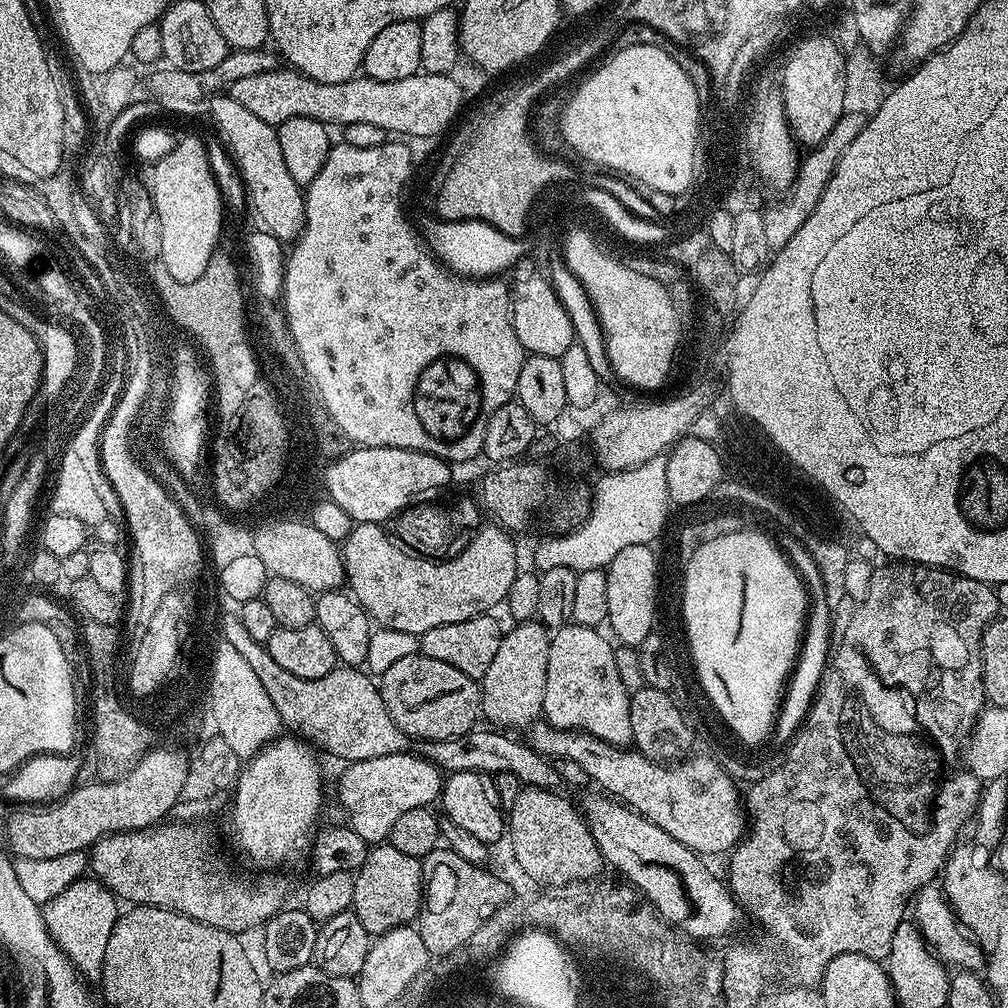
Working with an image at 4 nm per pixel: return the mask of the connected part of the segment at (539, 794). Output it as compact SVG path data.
M521 787L517 800L512 808L506 812L506 840L512 843L510 848L511 859L520 856L515 867L524 864L522 868L528 868L532 876L537 880L544 880L541 886L546 884L572 884L572 880L584 880L584 876L592 876L596 872L596 864L606 864L601 856L598 846L588 827L588 821L584 819L581 809L576 808L564 796L559 796L559 791L535 787Z

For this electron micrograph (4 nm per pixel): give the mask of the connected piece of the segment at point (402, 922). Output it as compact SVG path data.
M380 842L369 851L366 862L355 873L351 911L369 934L388 932L391 928L411 925L419 917L424 899L424 866L421 857L402 854L387 842Z

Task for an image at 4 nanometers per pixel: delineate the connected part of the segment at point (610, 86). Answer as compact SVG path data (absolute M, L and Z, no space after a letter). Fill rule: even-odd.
M641 44L616 50L589 80L581 82L580 89L576 88L567 98L560 115L560 126L567 147L573 148L589 165L638 178L654 190L664 191L676 198L691 187L695 175L694 160L690 156L690 138L698 141L698 94L690 78L683 72L679 59L672 57L672 54L666 48Z

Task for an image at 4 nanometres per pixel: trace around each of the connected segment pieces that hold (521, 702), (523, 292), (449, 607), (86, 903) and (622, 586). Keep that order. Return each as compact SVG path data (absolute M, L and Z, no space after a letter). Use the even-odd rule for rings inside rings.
M535 619L517 623L516 628L512 628L503 633L500 637L498 654L494 654L490 666L486 669L486 674L479 677L480 685L480 711L483 719L488 719L489 725L500 730L512 730L519 724L525 726L541 719L544 710L544 695L546 694L546 662L550 658L550 642L552 637L549 629L544 624Z
M544 274L528 276L516 285L511 285L510 322L514 326L514 334L518 334L518 342L522 342L525 353L533 356L559 358L576 343L570 314L566 314L566 306L562 306L552 281Z
M357 523L351 534L342 541L347 587L381 629L405 632L412 638L420 637L426 630L434 630L434 626L466 622L466 618L491 613L495 604L503 605L507 601L508 591L518 573L516 544L512 541L515 539L505 529L491 527L481 527L476 533L481 532L453 560L446 560L447 558L425 558L405 550L391 535L388 537L379 524Z
M76 878L72 883L65 886L65 888L57 894L58 902L54 906L62 906L66 904L66 910L72 910L76 896L78 896L78 914L44 914L44 922L46 930L54 938L54 942L61 948L68 956L69 962L80 973L85 981L93 982L99 981L104 974L104 959L106 958L106 942L110 942L110 930L114 930L116 920L120 917L122 911L121 901L112 893L102 881L95 878L87 878L88 880L81 880Z
M646 544L626 546L606 569L606 610L608 618L607 627L612 627L611 635L620 639L624 646L638 646L644 639L652 634L656 618L656 604L650 593L653 592L657 580L662 576L661 570L656 569L656 556L653 549Z

